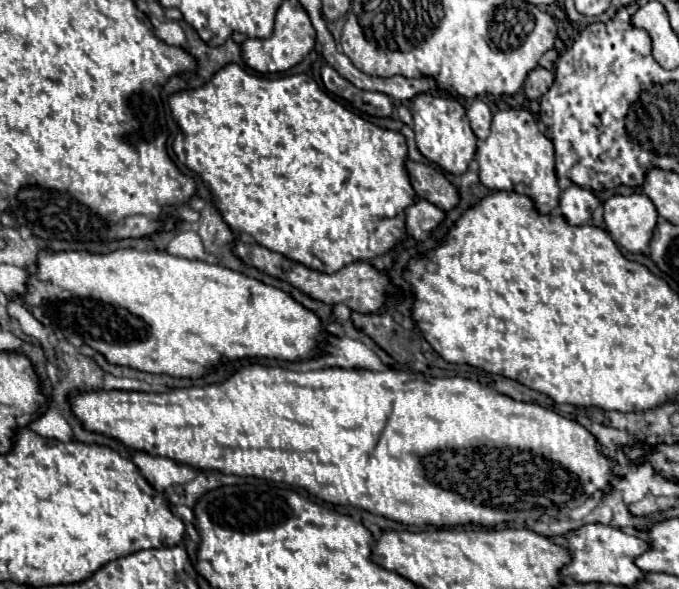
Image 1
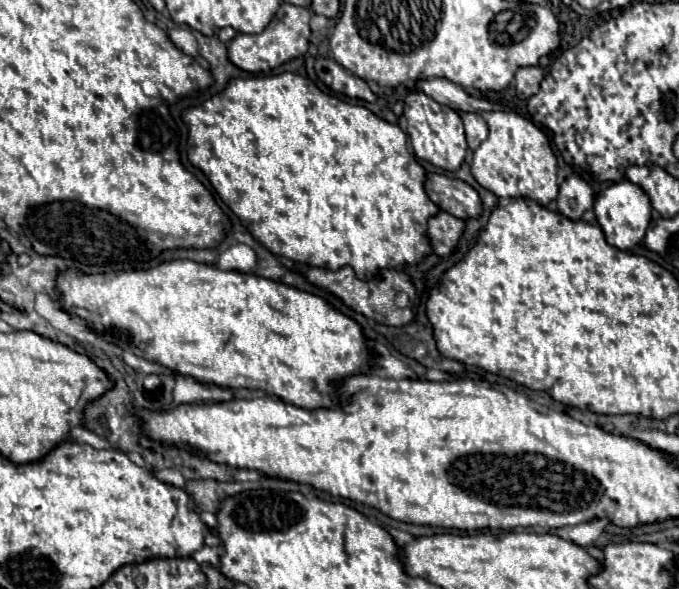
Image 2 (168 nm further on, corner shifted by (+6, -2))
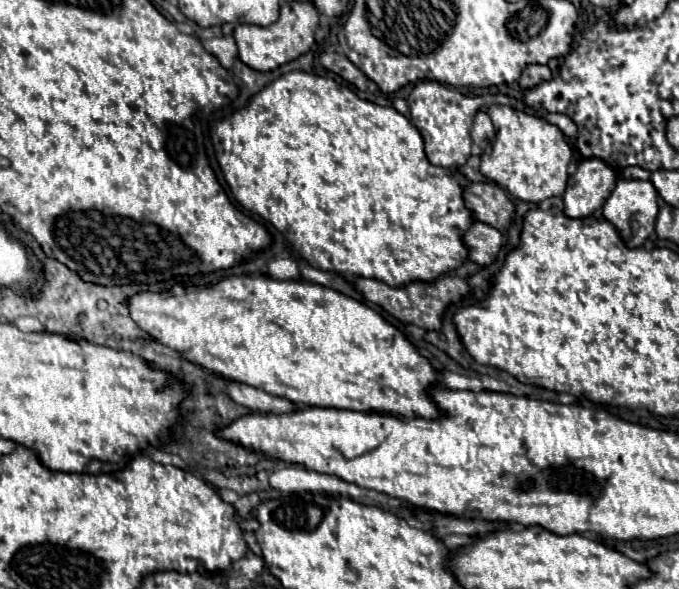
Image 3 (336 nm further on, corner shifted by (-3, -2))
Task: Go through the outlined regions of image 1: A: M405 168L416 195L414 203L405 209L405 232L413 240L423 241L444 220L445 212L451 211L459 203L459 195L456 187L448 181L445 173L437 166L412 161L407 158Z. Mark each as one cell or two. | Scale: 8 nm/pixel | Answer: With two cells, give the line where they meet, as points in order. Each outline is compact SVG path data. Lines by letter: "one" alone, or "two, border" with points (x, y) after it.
A: two, border (416, 198), (424, 198), (445, 211)

